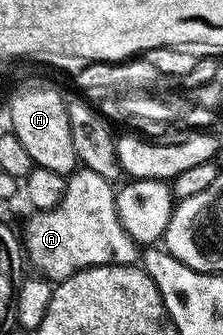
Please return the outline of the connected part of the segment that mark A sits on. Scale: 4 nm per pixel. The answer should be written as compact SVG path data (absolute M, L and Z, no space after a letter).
M79 167L70 173L64 190L64 198L60 198L60 202L52 210L35 211L34 217L26 224L24 256L27 261L30 259L30 264L38 271L35 273L39 277L51 282L61 282L67 280L72 274L81 272L84 268L95 268L101 264L134 266L139 263L140 245L127 234L120 222L120 218L116 214L115 195L115 185L109 180L100 178L100 174L96 174L96 170Z

